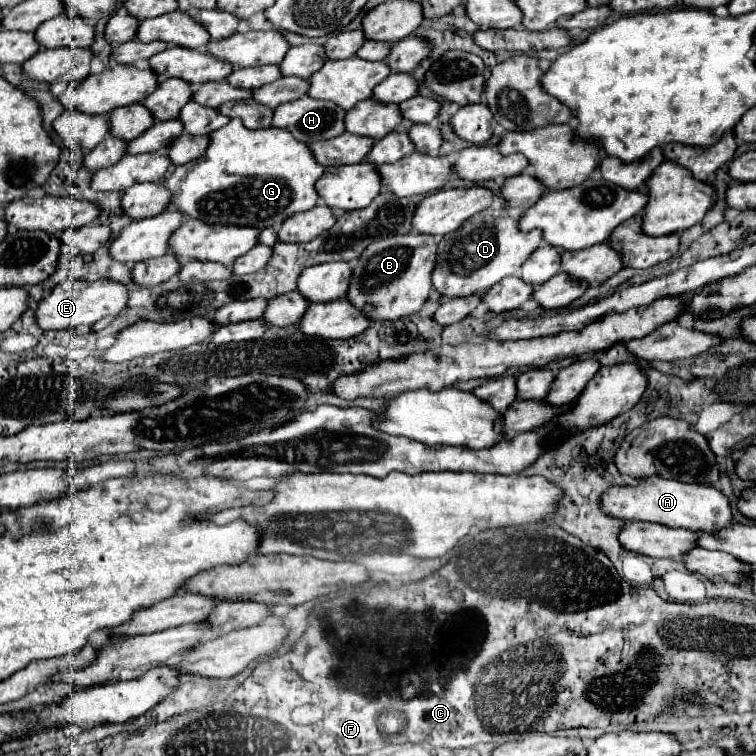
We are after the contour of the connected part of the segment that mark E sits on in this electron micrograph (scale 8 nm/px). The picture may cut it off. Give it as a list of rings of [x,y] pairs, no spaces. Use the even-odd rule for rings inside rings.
[[[96,279],[96,281],[66,281],[56,285],[38,305],[36,321],[42,329],[78,329],[92,327],[96,321],[112,315],[116,317],[120,311],[128,307],[128,289],[120,281],[112,279]]]

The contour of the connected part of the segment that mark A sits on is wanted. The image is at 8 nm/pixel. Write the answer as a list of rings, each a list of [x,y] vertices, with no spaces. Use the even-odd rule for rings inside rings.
[[[646,477],[646,481],[638,481],[636,485],[610,487],[606,489],[606,497],[602,497],[602,505],[606,505],[606,513],[610,513],[610,517],[622,517],[622,521],[652,521],[690,531],[714,533],[732,523],[728,497],[724,497],[718,489],[660,477]]]

